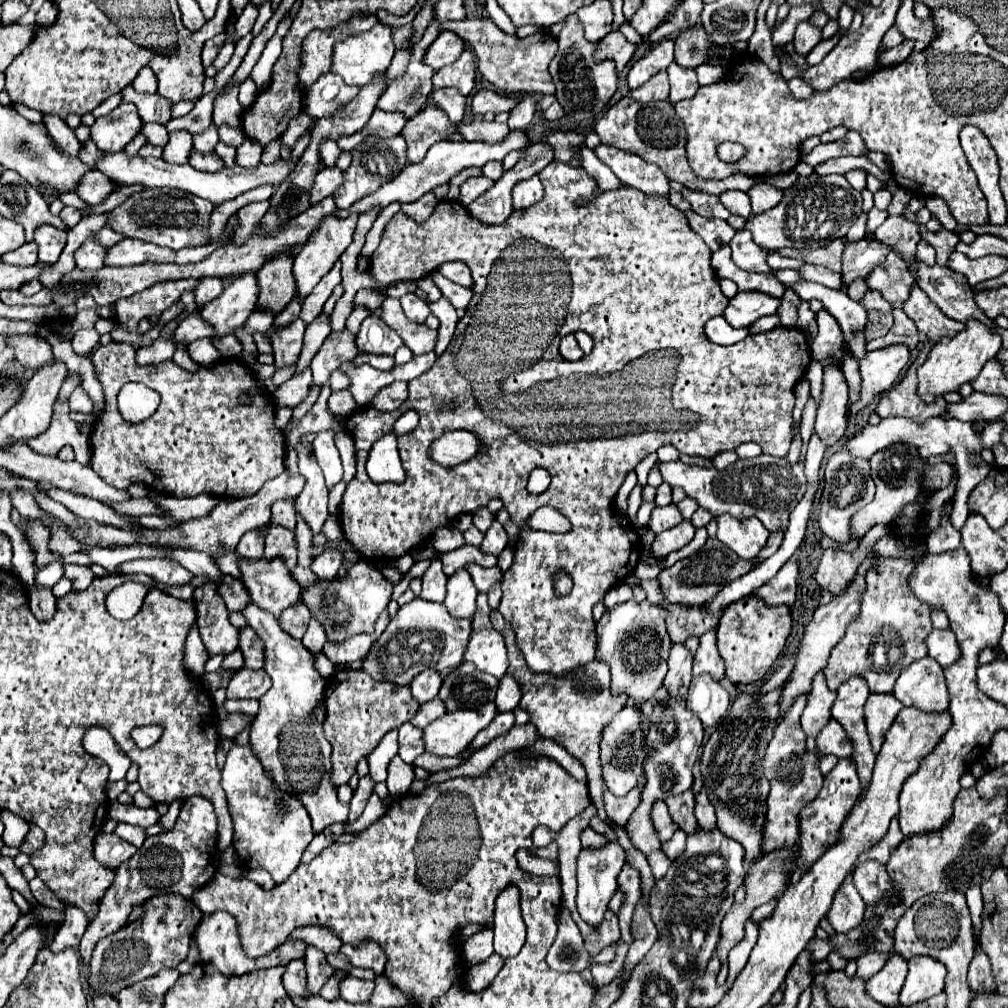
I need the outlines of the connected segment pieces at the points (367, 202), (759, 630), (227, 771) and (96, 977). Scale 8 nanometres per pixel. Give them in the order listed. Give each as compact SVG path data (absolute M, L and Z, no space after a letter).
M511 130L501 142L493 142L493 144L487 144L487 142L467 142L467 140L461 140L461 142L449 142L449 140L443 140L443 142L437 142L429 148L427 156L423 162L419 164L407 164L407 168L403 172L399 172L389 184L383 184L377 192L361 198L357 204L353 204L353 208L349 208L347 212L337 212L337 216L347 216L349 212L357 212L357 214L363 214L367 210L371 210L373 206L381 206L385 208L387 204L391 202L415 202L419 200L423 194L431 192L433 188L441 186L441 184L447 184L455 174L459 174L463 168L469 168L469 166L477 166L481 168L483 164L487 164L489 160L503 160L509 152L513 150L523 150L529 146L529 138L523 130Z
M755 596L733 602L719 620L717 648L725 662L725 676L733 684L751 684L765 676L781 654L791 632L791 616L787 606L765 606Z
M233 744L223 766L221 784L227 794L229 812L233 816L233 846L241 864L249 868L257 864L259 868L265 868L277 884L281 884L299 866L305 848L313 840L309 814L297 798L273 788L273 782L265 776L261 762L253 756L253 752L249 752L249 744Z
M155 896L143 904L145 914L141 920L121 928L119 932L99 940L93 958L89 986L97 992L117 994L119 990L155 976L163 968L179 966L189 952L189 944L197 924L203 918L203 912L183 896Z

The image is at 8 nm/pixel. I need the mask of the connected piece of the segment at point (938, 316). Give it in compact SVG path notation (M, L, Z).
M917 286L911 288L911 296L905 300L903 310L915 322L919 334L933 342L941 340L943 336L955 336L963 328L961 322L945 316Z

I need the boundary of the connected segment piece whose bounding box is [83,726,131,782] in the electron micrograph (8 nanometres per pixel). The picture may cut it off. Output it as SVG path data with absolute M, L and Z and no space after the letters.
M101 726L89 728L83 736L83 748L85 752L89 752L95 758L101 758L109 768L109 780L117 782L125 778L125 772L131 766L131 760L123 754L123 750L117 746L115 738L109 736L109 732Z

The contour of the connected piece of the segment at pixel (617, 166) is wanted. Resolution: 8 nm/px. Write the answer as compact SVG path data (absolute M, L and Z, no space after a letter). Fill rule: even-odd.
M599 144L593 152L603 164L607 164L615 172L615 176L623 184L639 188L645 194L661 194L661 196L669 194L669 180L659 166L645 162L643 158L619 150L615 146Z

